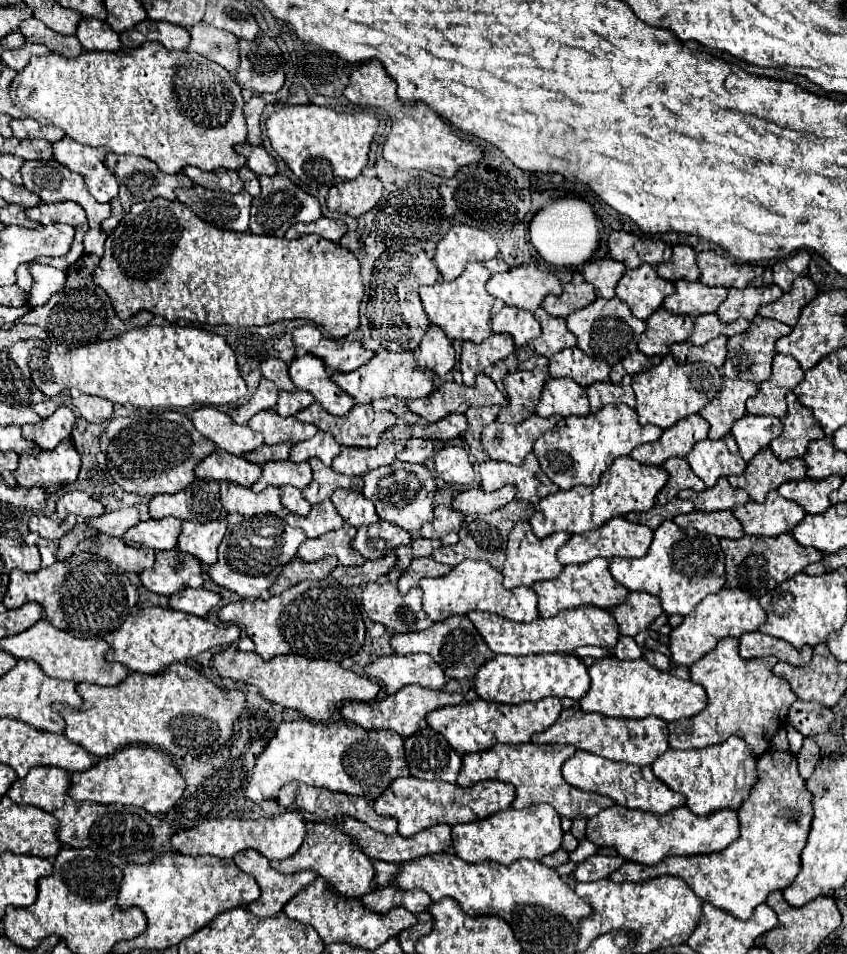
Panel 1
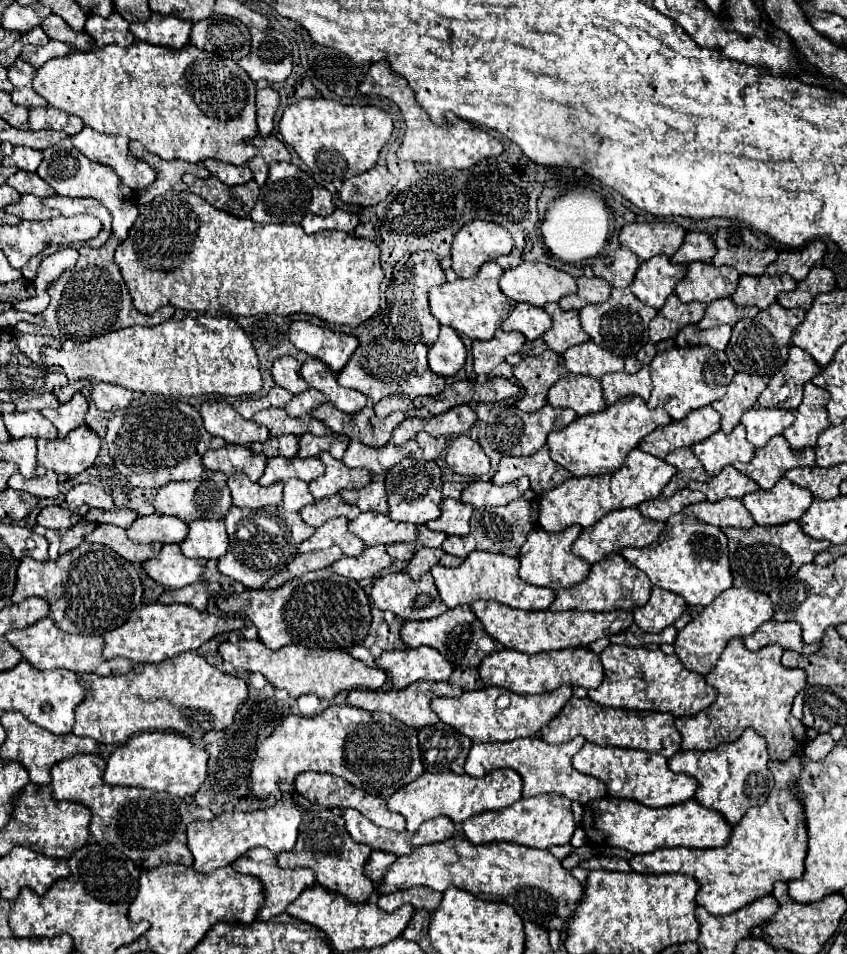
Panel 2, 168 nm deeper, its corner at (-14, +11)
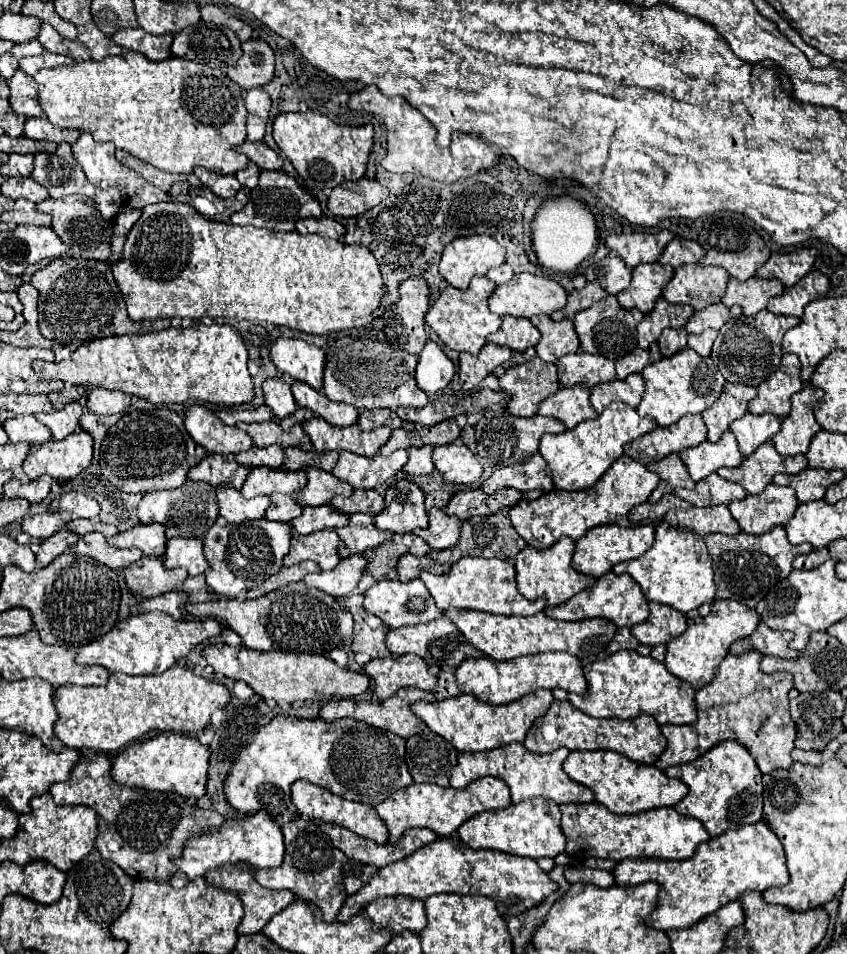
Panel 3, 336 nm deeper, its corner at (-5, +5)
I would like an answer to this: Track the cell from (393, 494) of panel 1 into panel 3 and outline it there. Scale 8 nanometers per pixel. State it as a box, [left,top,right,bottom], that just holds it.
[373,478,429,534]

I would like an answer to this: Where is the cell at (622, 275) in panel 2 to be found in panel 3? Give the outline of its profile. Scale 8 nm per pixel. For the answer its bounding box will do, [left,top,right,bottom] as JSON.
[599,256,631,294]

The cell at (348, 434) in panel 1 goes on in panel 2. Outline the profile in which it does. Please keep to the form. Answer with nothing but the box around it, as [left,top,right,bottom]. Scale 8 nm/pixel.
[312,400,404,448]

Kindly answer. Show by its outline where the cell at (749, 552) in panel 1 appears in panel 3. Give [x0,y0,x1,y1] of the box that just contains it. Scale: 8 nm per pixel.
[705,526,799,608]

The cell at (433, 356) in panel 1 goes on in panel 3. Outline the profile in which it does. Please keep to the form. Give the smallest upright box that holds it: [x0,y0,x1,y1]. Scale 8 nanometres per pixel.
[415,340,455,394]

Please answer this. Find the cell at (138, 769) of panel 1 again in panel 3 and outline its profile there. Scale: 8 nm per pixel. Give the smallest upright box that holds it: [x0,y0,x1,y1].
[111,732,209,800]

